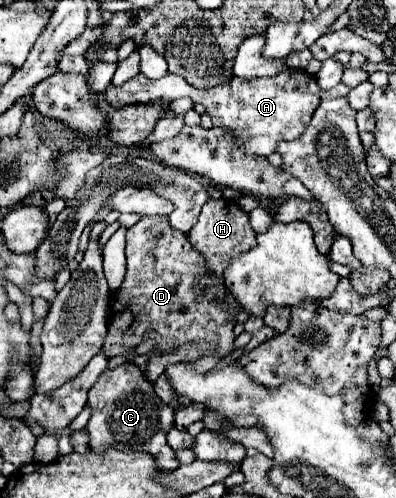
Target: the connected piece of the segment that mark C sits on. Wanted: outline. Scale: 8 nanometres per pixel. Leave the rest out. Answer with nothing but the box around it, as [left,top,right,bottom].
[89,362,181,470]

